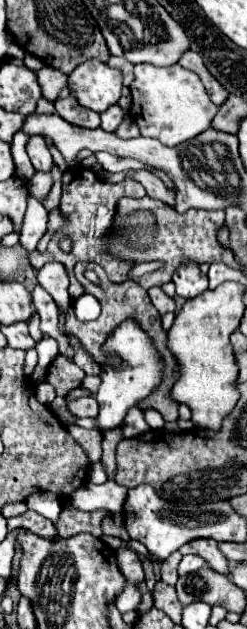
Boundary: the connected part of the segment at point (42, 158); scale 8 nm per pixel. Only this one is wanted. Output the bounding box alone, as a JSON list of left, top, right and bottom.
[28,136,54,172]

